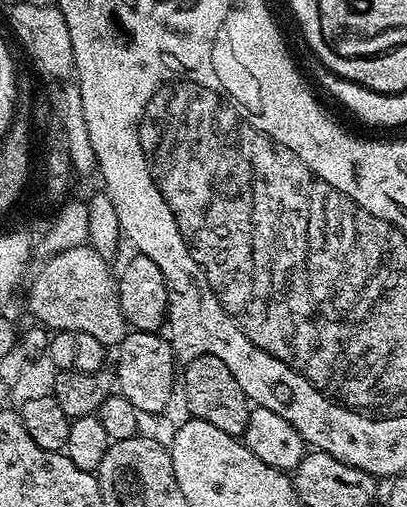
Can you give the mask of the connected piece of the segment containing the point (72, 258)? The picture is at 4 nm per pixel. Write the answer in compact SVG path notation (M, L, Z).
M84 244L57 253L56 256L47 258L44 263L46 264L33 279L32 290L28 293L28 307L35 316L34 319L43 328L75 335L92 334L106 346L116 347L126 336L128 326L120 309L117 280L108 267L107 258L100 256L89 244Z

